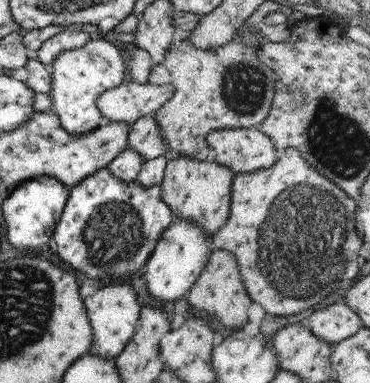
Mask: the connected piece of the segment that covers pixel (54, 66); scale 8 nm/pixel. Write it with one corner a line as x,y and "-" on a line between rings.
90,39
82,48
61,52
48,68
52,82
49,110
57,115
59,128
71,134
79,134
100,127
103,118
95,101
102,92
123,82
125,60
122,52
107,40

